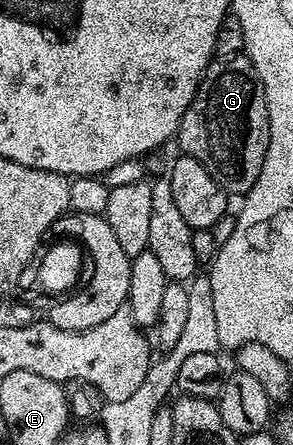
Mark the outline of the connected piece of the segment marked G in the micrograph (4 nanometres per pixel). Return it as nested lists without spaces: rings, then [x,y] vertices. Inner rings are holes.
[[[239,55],[225,59],[215,59],[210,62],[202,80],[198,82],[198,90],[188,107],[184,111],[184,119],[180,119],[180,127],[176,134],[176,142],[183,154],[195,157],[206,170],[216,179],[220,188],[227,194],[245,195],[260,179],[260,167],[264,167],[264,155],[268,151],[270,142],[270,120],[268,107],[264,99],[264,87],[258,78],[258,72],[252,67],[249,57]]]

